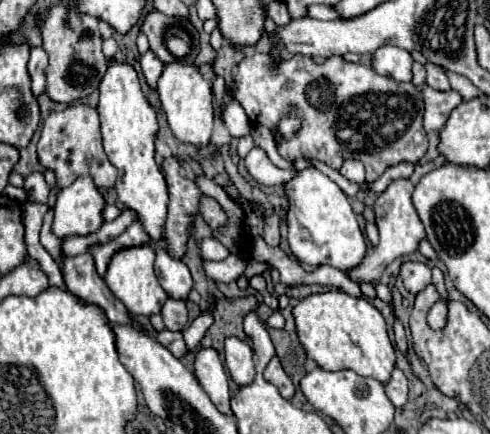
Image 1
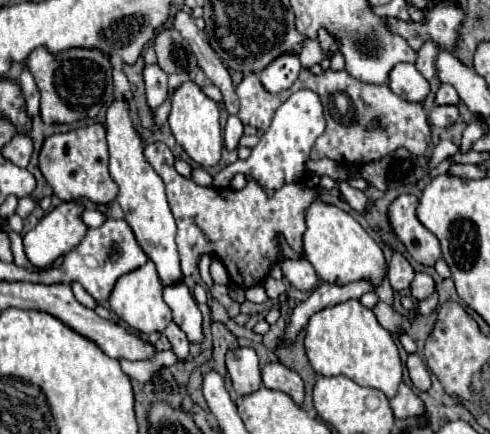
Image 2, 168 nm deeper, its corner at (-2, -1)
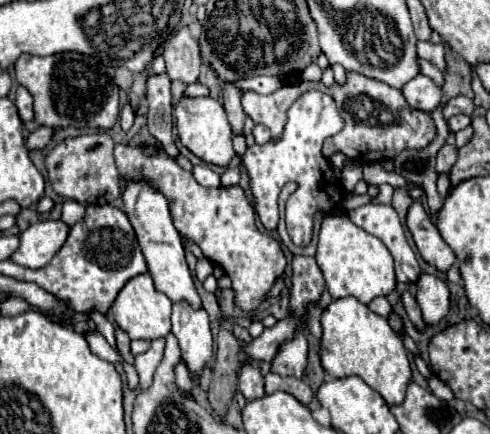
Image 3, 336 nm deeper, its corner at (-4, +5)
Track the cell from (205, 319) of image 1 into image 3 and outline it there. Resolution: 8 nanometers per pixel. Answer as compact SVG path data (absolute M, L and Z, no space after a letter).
M100 332L88 334L88 336L86 336L86 342L88 342L90 350L92 350L96 356L100 356L102 360L108 360L108 362L122 362L120 354L116 354L116 352L108 346L106 338L104 338Z

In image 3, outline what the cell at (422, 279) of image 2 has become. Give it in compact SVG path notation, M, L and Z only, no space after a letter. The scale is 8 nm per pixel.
M422 274L416 284L418 284L416 302L422 310L422 318L428 326L434 326L450 312L448 286L444 280L440 280L432 274Z

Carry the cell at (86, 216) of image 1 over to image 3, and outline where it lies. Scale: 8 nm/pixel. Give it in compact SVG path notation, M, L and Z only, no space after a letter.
M42 220L32 224L20 234L20 248L10 256L12 262L32 270L46 266L64 244L68 230L70 228L62 220Z

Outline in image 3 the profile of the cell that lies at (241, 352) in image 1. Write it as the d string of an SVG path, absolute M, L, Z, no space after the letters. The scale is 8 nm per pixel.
M244 364L238 376L238 390L244 394L246 400L256 400L264 396L264 378L258 368L252 364Z

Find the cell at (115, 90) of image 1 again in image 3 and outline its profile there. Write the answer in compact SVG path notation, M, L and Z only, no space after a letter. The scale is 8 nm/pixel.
M128 182L124 188L124 194L122 194L122 200L124 200L124 212L134 226L138 244L146 258L148 274L154 280L154 288L158 292L166 294L172 302L188 302L196 310L202 308L200 296L194 288L192 274L184 260L184 246L180 242L178 230L174 228L172 218L170 218L166 198L160 192L152 190L152 186L148 186L146 182Z

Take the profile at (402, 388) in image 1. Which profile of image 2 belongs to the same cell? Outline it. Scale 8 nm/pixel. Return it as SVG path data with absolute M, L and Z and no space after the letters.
M402 382L396 396L390 400L390 406L394 410L396 418L408 418L408 416L418 416L424 412L422 400Z

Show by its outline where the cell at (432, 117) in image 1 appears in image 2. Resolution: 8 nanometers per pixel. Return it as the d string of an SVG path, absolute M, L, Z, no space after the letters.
M434 104L428 120L434 124L434 126L440 126L440 128L446 128L446 126L452 126L458 118L458 106L456 104Z

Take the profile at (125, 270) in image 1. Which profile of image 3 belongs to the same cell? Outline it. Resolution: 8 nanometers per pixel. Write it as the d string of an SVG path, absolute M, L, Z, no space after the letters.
M140 274L140 276L132 278L120 290L120 294L118 294L118 298L116 298L114 306L112 306L116 326L122 328L130 336L130 340L166 338L166 334L170 332L170 310L172 310L170 298L154 290L152 278L148 274Z

